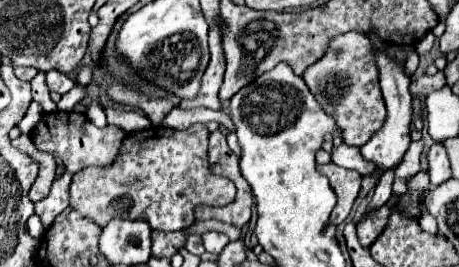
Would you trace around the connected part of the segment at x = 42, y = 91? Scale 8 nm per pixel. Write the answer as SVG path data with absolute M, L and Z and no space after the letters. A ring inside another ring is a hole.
M37 72L37 76L31 80L31 94L33 100L45 110L45 112L55 112L57 104L49 96L49 88L45 84L45 72Z

